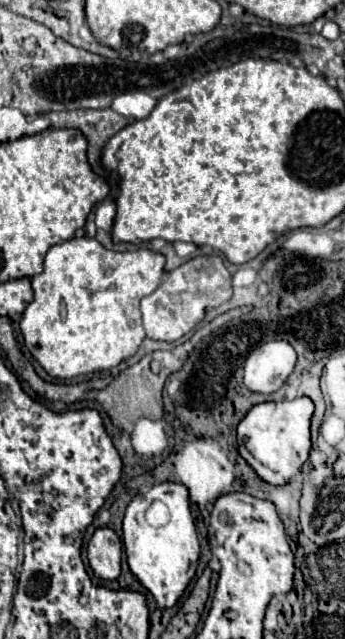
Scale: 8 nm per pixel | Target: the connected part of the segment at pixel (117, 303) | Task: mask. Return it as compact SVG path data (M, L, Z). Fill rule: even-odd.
M75 237L53 245L45 255L43 273L31 279L33 301L27 305L21 317L21 333L25 347L39 361L39 365L57 379L73 379L103 369L117 367L121 361L135 355L141 341L145 339L139 301L153 293L163 279L165 257L149 249L137 251L109 251L91 237Z

